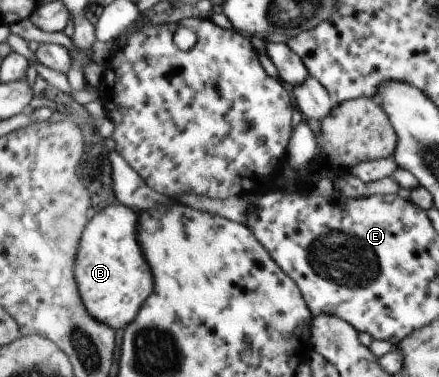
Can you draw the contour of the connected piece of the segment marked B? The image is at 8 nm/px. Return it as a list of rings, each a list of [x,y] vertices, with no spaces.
[[[120,202],[97,211],[96,217],[92,217],[92,223],[88,223],[88,231],[83,231],[83,241],[80,243],[80,287],[84,287],[84,303],[88,303],[88,315],[108,327],[114,327],[116,331],[135,321],[142,303],[154,291],[152,273],[148,271],[148,265],[142,257],[144,253],[138,245],[137,211]]]

